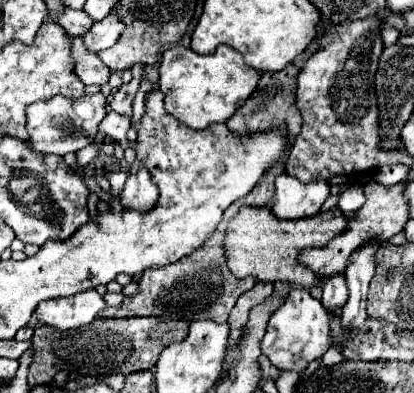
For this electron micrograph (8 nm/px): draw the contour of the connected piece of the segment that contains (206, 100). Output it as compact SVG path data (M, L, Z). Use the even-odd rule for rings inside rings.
M220 44L214 54L202 56L186 46L172 46L162 52L158 88L164 94L166 112L180 118L184 124L200 130L214 122L226 122L242 100L256 88L260 72L248 66L234 48Z

